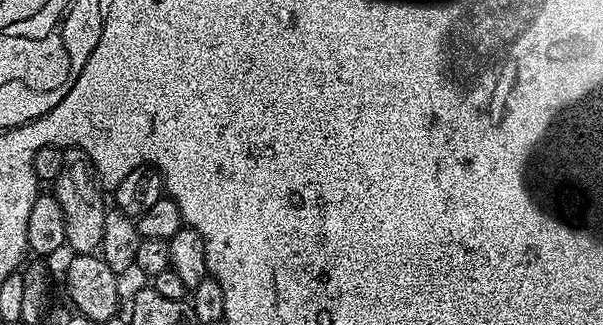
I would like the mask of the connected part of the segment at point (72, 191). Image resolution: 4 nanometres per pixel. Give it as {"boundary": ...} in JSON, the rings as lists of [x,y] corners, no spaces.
{"boundary":[[[75,146],[61,147],[62,155],[60,156],[60,164],[56,172],[49,178],[48,197],[51,204],[56,208],[57,215],[60,216],[62,228],[62,241],[69,249],[74,252],[90,252],[99,245],[102,234],[102,217],[104,215],[104,202],[100,197],[100,191],[94,182],[94,173],[88,164],[88,160],[84,156],[84,152],[80,152]]]}

